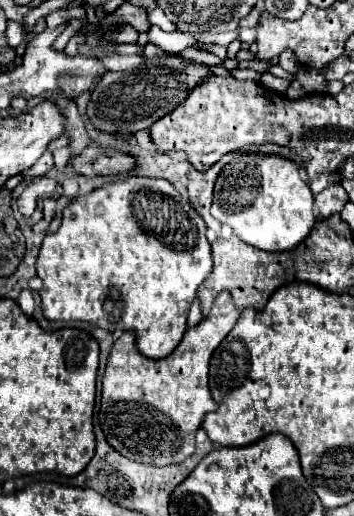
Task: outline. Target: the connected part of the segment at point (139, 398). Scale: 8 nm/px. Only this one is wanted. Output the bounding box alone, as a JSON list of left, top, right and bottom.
[99,292,239,466]

